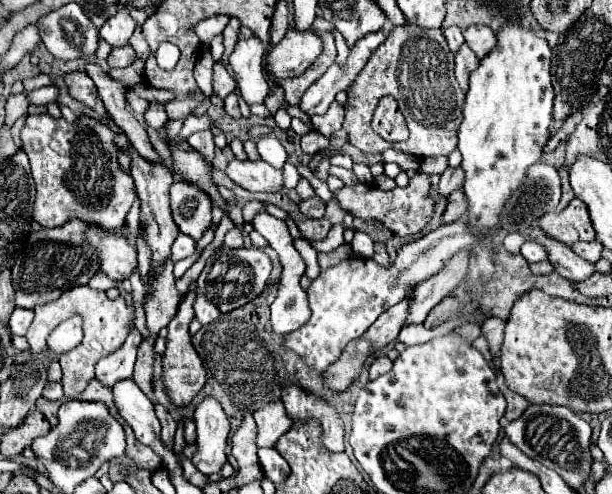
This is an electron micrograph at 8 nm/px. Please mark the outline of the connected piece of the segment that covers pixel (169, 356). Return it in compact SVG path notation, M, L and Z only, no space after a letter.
M188 290L184 294L180 306L178 306L178 312L176 312L174 320L168 324L168 336L166 336L168 348L164 352L164 384L166 384L168 392L170 392L170 398L178 406L186 406L196 396L196 392L206 384L204 364L202 364L198 352L192 348L190 332L188 332L188 326L194 320L194 310L192 310L194 300L196 300L196 292L194 290Z

